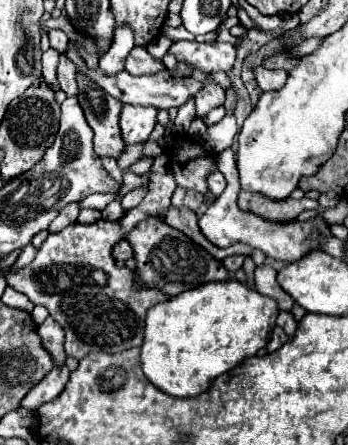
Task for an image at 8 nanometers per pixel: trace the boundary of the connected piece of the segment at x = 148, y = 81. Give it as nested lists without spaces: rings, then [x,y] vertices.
[[[178,62],[174,70],[162,70],[156,74],[146,74],[146,76],[132,76],[128,72],[120,72],[118,76],[102,76],[102,72],[96,68],[94,72],[90,72],[86,66],[78,68],[78,72],[86,74],[88,78],[92,78],[96,84],[100,84],[112,98],[120,100],[122,104],[132,104],[132,106],[154,106],[154,108],[180,108],[182,104],[186,104],[186,100],[194,98],[198,90],[204,88],[206,80],[214,80],[218,86],[222,86],[222,90],[230,90],[232,88],[232,80],[228,78],[226,72],[202,72],[198,68],[190,68],[190,64],[182,64]]]

